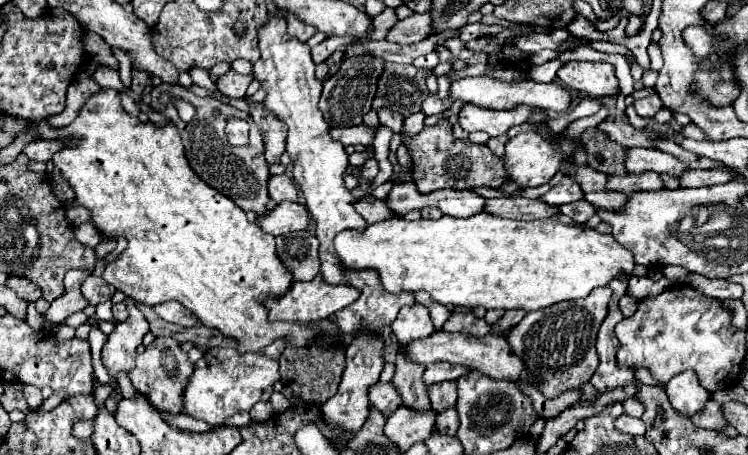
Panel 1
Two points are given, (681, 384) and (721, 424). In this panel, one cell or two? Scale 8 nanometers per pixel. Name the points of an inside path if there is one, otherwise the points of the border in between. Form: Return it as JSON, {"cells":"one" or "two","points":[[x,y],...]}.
{"cells":"two","points":[[690,418],[694,416],[697,412],[700,412],[704,408],[704,405],[711,398]]}

